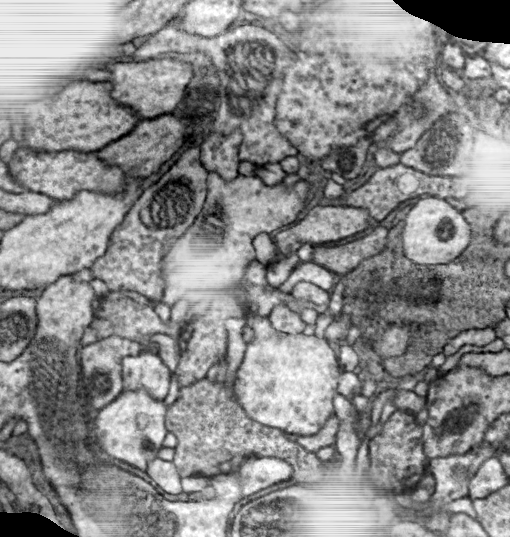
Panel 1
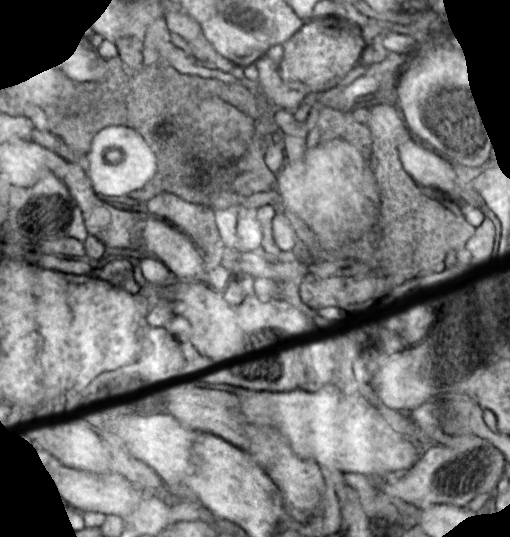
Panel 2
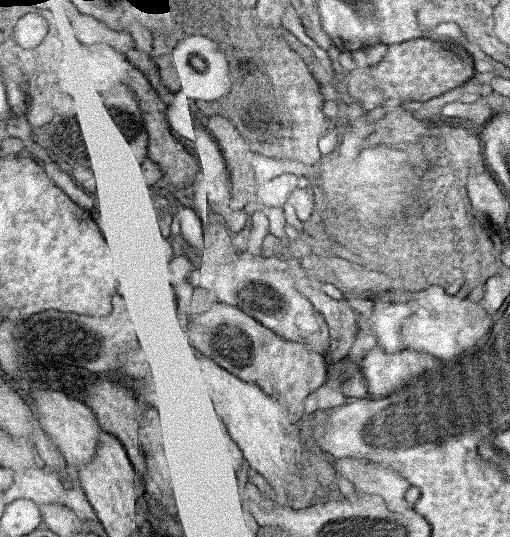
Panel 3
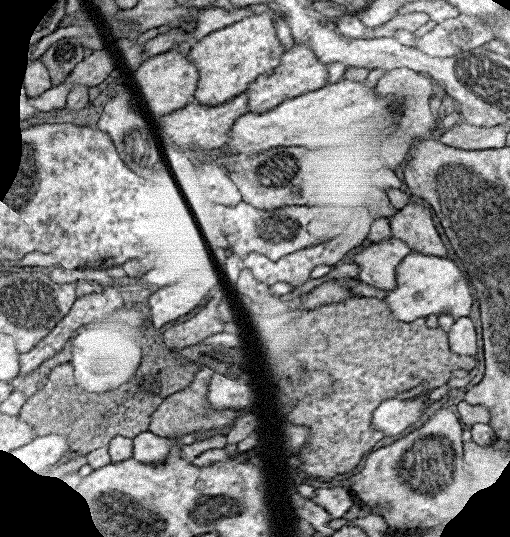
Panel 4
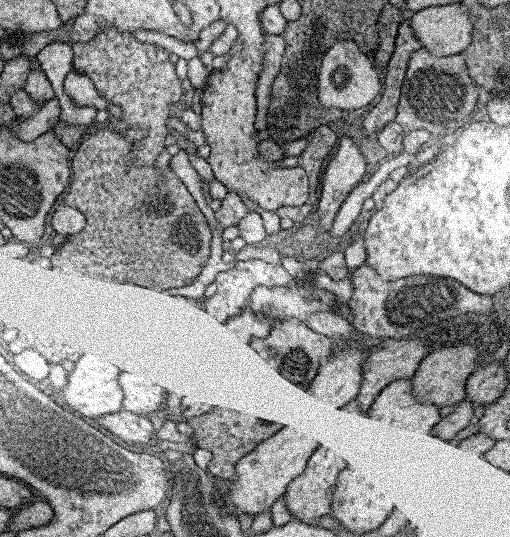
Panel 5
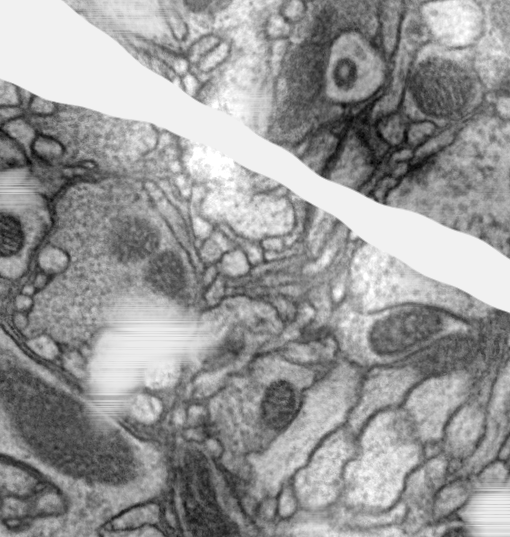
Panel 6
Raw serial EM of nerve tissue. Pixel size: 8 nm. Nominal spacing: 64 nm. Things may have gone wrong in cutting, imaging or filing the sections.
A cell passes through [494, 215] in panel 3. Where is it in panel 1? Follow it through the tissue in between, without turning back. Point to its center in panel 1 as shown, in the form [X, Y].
[256, 474]

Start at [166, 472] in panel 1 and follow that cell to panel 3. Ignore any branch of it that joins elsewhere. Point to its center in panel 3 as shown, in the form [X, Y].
[497, 289]

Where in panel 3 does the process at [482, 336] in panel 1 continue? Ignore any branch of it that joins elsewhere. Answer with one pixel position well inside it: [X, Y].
[291, 22]

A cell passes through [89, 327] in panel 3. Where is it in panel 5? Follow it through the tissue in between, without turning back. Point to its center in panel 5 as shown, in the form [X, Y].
[379, 312]

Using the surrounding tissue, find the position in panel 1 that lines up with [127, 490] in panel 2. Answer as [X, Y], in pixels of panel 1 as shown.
[140, 26]

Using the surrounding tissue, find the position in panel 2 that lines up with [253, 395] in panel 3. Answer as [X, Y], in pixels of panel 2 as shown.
[302, 402]

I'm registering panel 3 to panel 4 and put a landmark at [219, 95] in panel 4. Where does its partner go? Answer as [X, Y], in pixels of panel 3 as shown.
[114, 447]

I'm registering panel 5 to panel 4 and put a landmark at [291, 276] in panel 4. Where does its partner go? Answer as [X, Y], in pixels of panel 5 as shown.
[230, 275]

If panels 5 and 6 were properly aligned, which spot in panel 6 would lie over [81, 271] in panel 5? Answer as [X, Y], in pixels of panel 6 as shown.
[61, 312]

